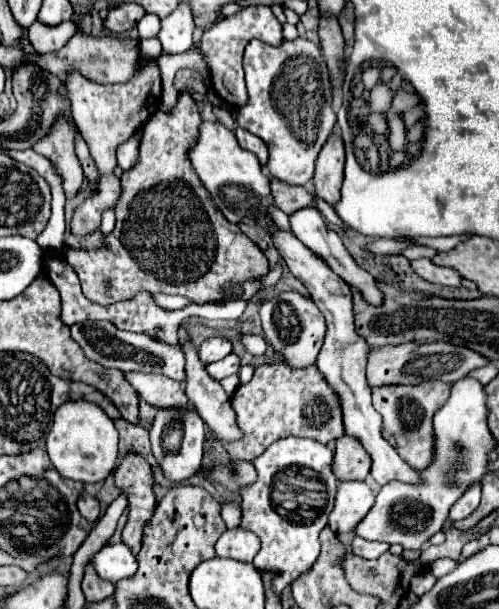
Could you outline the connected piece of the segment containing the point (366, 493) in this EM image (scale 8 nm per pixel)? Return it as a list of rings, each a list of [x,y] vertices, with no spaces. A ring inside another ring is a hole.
[[[342,481],[338,485],[336,505],[330,513],[330,529],[334,533],[350,533],[366,517],[374,505],[374,493],[364,481]]]

